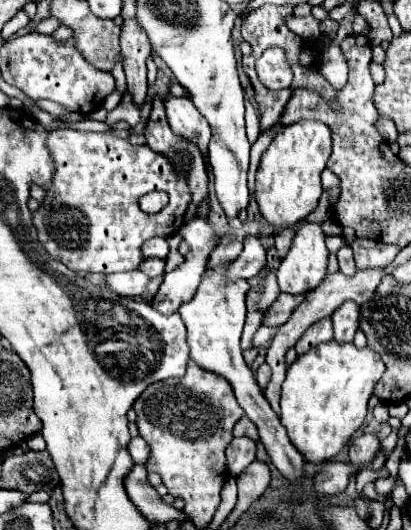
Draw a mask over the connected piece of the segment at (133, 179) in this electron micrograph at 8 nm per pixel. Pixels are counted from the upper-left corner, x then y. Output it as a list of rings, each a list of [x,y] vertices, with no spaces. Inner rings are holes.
[[[72,129],[51,131],[48,136],[48,148],[52,152],[56,172],[52,178],[52,186],[48,188],[46,200],[40,204],[34,214],[34,226],[38,230],[40,242],[48,250],[48,254],[68,268],[76,268],[82,272],[126,272],[134,270],[134,264],[140,264],[142,252],[140,246],[154,236],[170,236],[178,232],[184,224],[184,214],[188,204],[192,202],[192,192],[184,176],[178,176],[172,162],[148,146],[132,146],[128,140],[118,140],[112,134],[80,134]],[[152,190],[168,192],[168,206],[158,214],[146,214],[138,206],[138,198]]]

